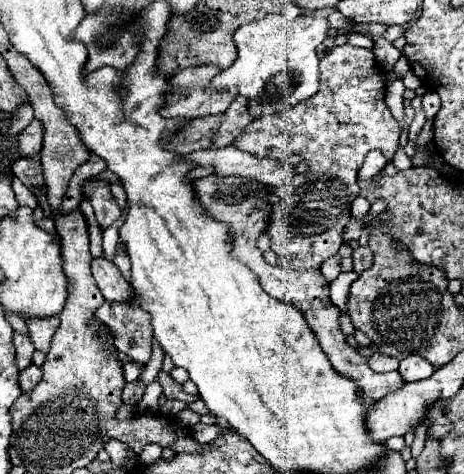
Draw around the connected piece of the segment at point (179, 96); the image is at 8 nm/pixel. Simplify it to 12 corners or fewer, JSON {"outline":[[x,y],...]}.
{"outline":[[215,64],[177,72],[163,118],[201,118],[225,112],[233,90],[207,88]]}

